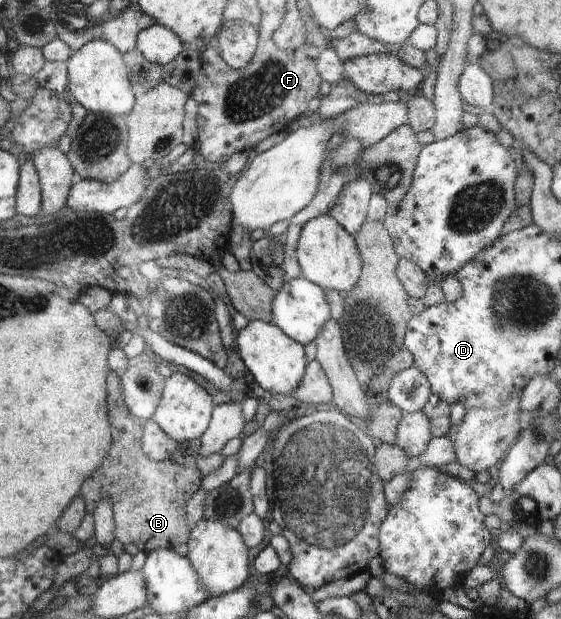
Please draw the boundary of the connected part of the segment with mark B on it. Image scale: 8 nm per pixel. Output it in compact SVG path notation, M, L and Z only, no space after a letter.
M110 372L110 420L113 422L114 444L98 480L86 484L90 508L98 508L103 498L113 502L116 536L124 545L136 544L147 556L164 549L178 548L190 542L193 527L188 520L188 505L194 494L203 488L204 476L195 462L179 464L172 460L155 461L144 448L146 418L134 416L126 404L125 385L117 372Z

